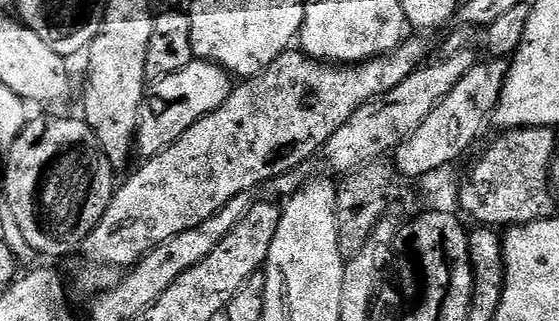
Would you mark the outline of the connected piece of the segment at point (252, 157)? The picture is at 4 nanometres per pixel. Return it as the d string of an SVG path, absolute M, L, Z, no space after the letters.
M424 34L409 35L389 55L375 56L373 60L365 60L364 63L355 65L355 67L321 62L312 59L310 56L305 56L299 50L289 50L282 53L278 58L274 58L274 62L270 62L270 66L266 66L266 70L262 70L256 76L249 76L243 82L237 83L233 87L232 93L226 98L226 102L222 102L222 106L218 106L218 110L214 110L210 114L206 114L198 122L194 122L194 126L190 126L190 130L186 130L186 134L182 134L182 138L178 138L178 142L174 142L166 150L162 150L156 156L147 157L143 161L144 165L125 184L123 181L113 191L112 201L106 210L106 214L102 214L98 226L94 226L94 230L84 239L82 245L84 257L81 258L80 265L72 272L74 276L72 282L77 290L92 296L102 292L105 288L111 288L120 279L122 273L137 264L150 249L157 248L162 242L174 238L174 234L182 234L182 230L190 230L202 222L206 222L206 218L210 218L210 214L218 214L218 210L222 210L222 206L226 206L226 202L230 202L236 196L251 193L251 188L256 188L259 184L267 185L275 176L297 171L301 166L304 166L300 164L306 163L315 152L317 155L323 149L329 138L334 134L334 130L338 130L338 126L350 122L350 114L354 114L354 110L358 110L366 102L370 102L374 98L384 96L390 90L394 90L394 86L399 86L400 83L406 82L406 78L410 78L410 74L414 74L414 70L423 68L429 59L428 40L429 37Z

